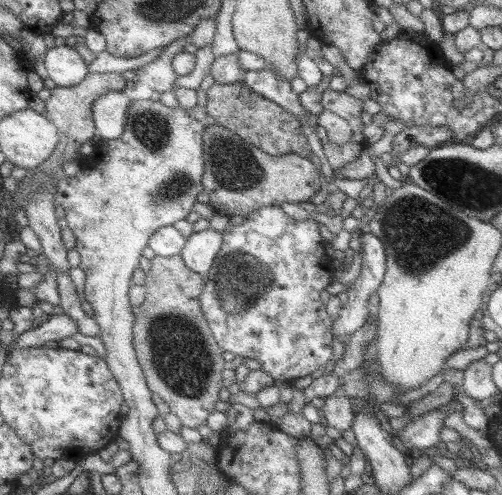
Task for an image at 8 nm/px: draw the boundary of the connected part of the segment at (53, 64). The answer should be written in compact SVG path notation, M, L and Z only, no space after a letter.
M66 45L49 50L43 57L43 64L48 70L48 78L57 87L78 85L89 73L86 61Z

